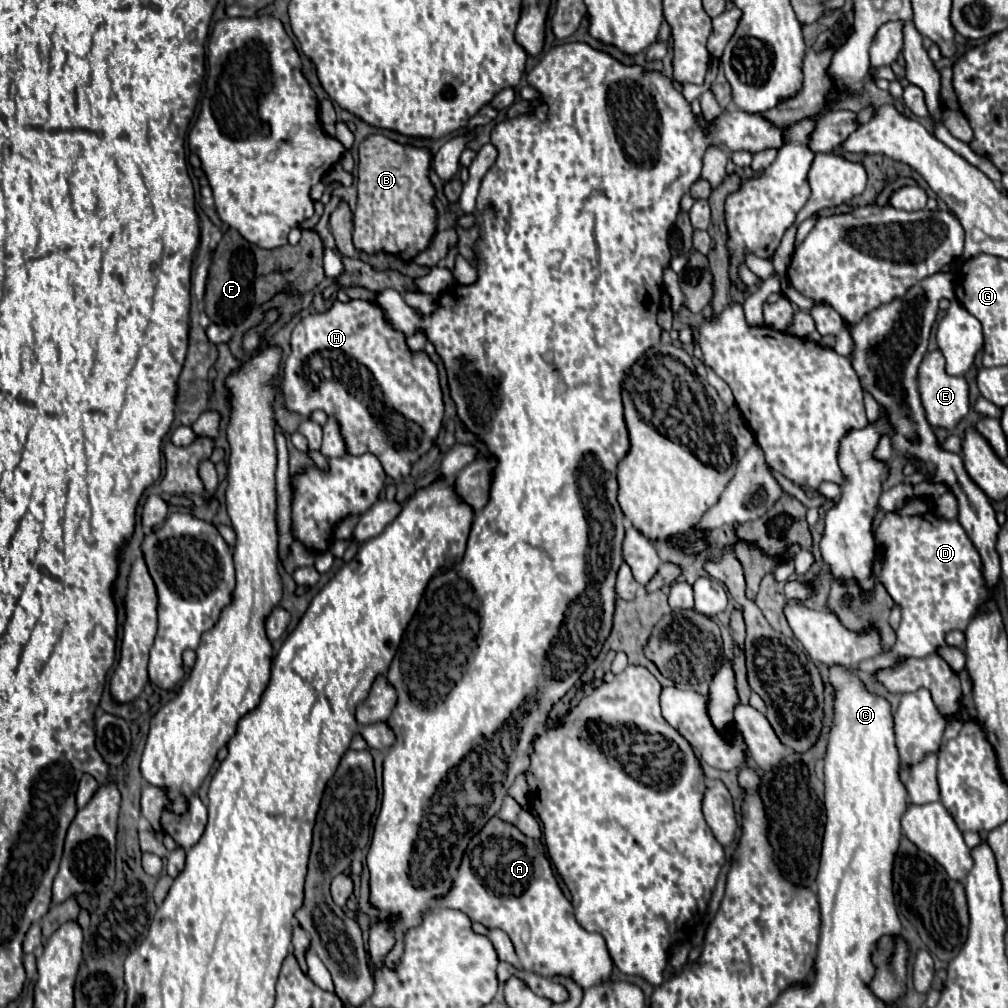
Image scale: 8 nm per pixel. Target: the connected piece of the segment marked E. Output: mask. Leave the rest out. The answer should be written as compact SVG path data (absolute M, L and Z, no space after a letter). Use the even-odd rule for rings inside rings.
M932 350L922 358L922 364L918 368L918 386L922 404L926 410L926 418L932 424L932 428L948 428L952 430L970 410L968 402L968 384L962 376L950 376L944 370L944 356L940 350Z

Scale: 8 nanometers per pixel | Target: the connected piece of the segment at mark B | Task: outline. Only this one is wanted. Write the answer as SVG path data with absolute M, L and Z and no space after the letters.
M382 134L368 136L360 144L360 162L358 162L358 204L354 210L354 246L366 252L384 250L388 254L402 256L402 260L412 260L418 252L422 252L430 238L436 232L436 212L432 208L432 198L436 194L434 186L428 178L430 152L426 148L402 146L398 142L388 140Z

